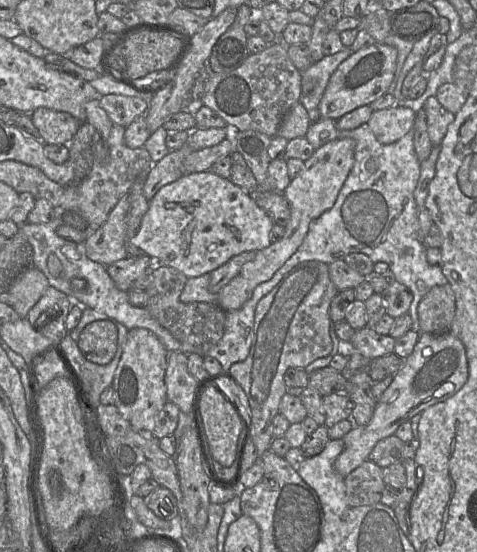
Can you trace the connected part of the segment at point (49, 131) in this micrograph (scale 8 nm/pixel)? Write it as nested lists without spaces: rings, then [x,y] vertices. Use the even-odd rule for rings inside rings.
[[[44,107],[35,109],[31,113],[31,119],[44,144],[68,145],[81,124],[67,112]]]

